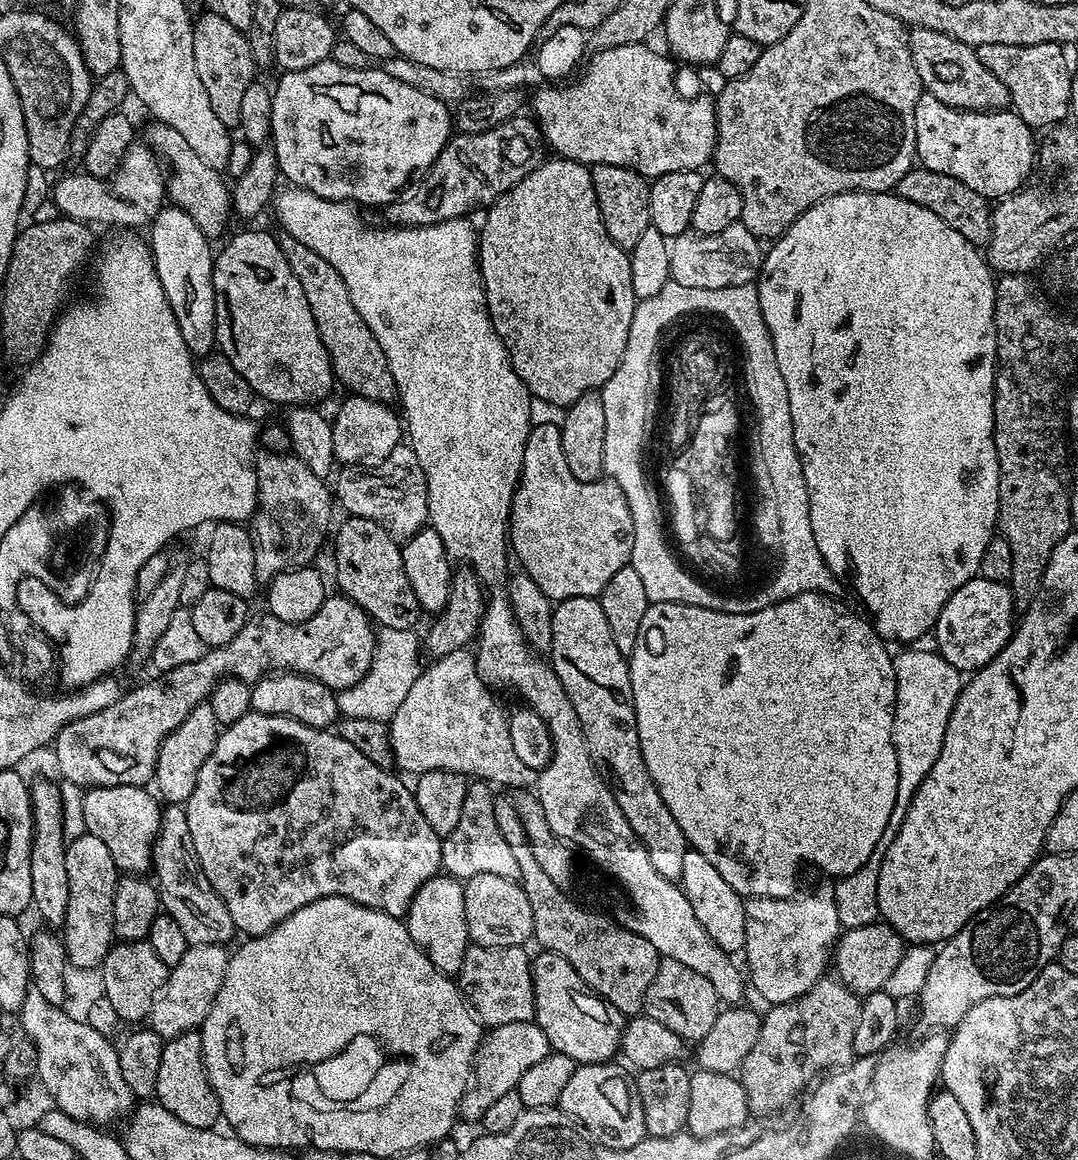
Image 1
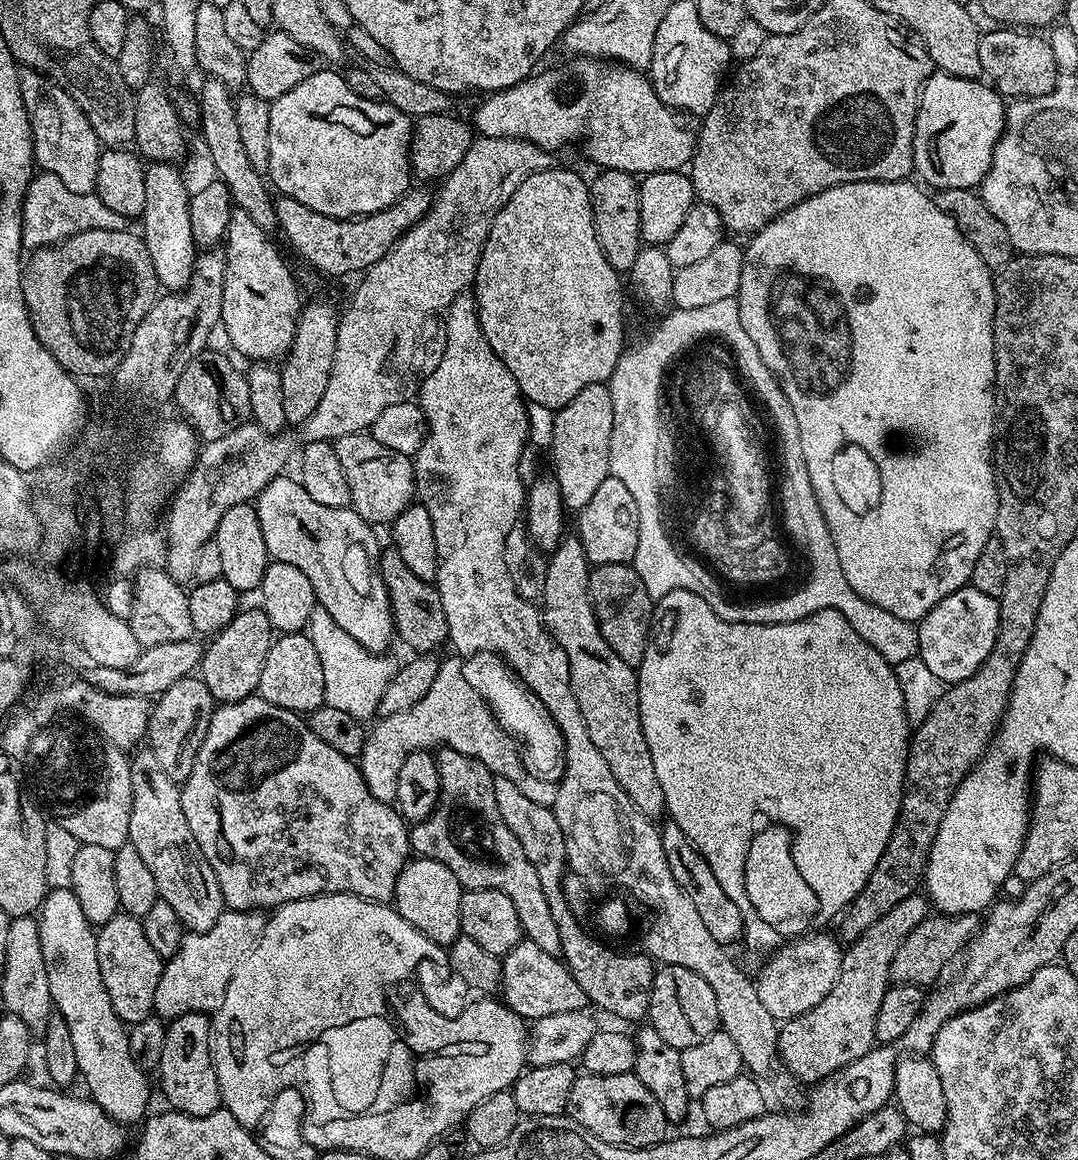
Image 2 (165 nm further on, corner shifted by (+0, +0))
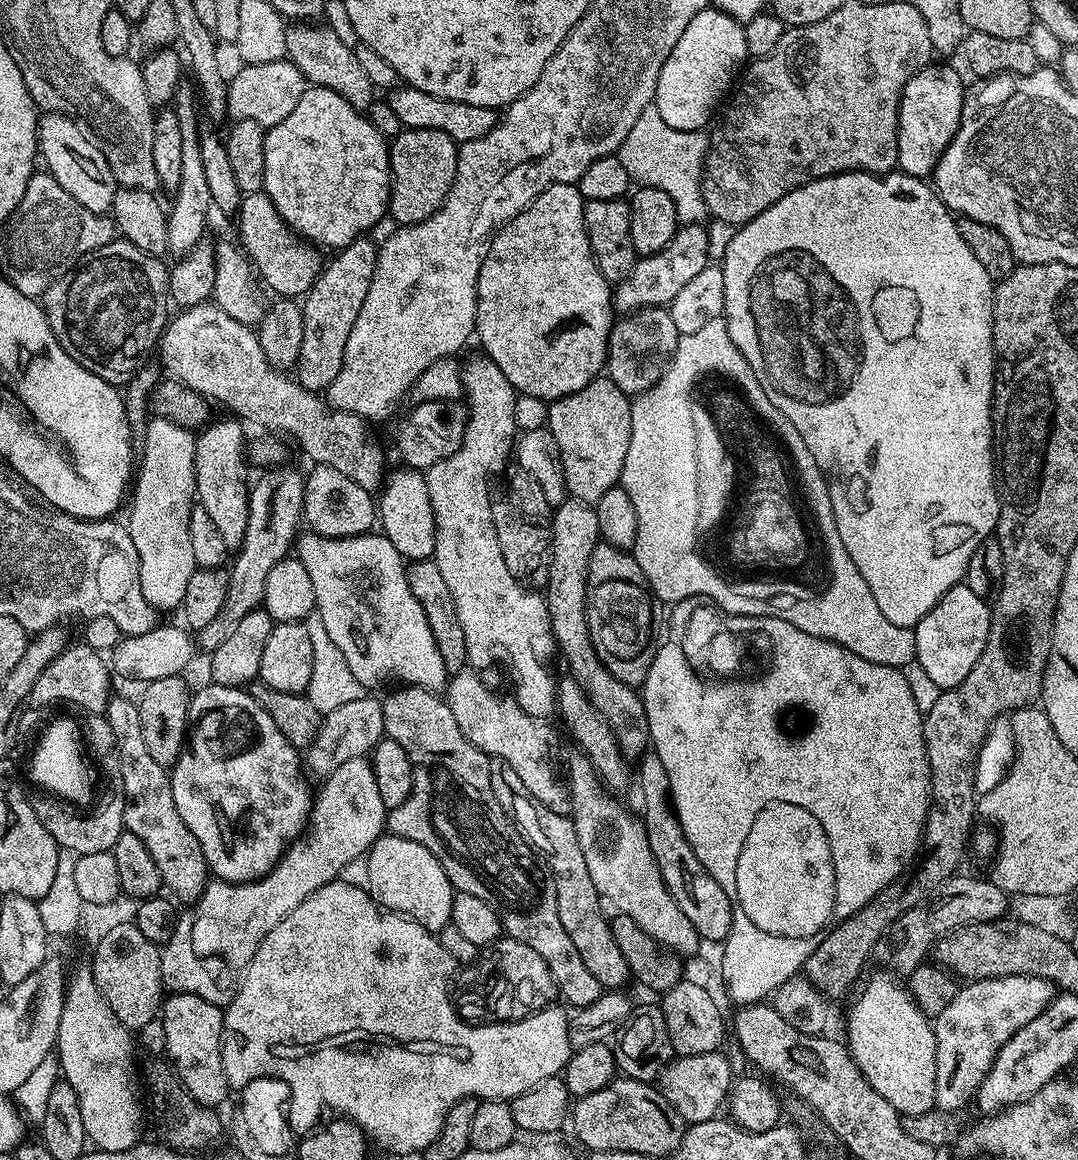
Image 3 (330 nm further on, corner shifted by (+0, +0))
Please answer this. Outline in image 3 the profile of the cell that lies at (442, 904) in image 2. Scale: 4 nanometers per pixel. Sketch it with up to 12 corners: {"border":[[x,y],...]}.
{"border":[[384,834],[368,849],[377,904],[433,934],[454,889],[426,846]]}

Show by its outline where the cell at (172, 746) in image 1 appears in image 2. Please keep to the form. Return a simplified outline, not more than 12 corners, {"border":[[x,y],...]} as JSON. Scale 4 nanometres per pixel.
{"border":[[196,674],[155,697],[146,747],[190,778],[214,701]]}

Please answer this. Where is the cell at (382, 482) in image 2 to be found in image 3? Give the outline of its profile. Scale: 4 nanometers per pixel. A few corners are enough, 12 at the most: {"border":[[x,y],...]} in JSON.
{"border":[[216,303],[158,336],[171,379],[368,492],[384,452],[354,412],[273,368]]}

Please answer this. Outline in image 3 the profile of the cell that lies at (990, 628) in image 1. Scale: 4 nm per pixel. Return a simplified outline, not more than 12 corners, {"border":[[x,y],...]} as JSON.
{"border":[[956,584],[916,623],[915,663],[942,690],[974,670],[989,605]]}

